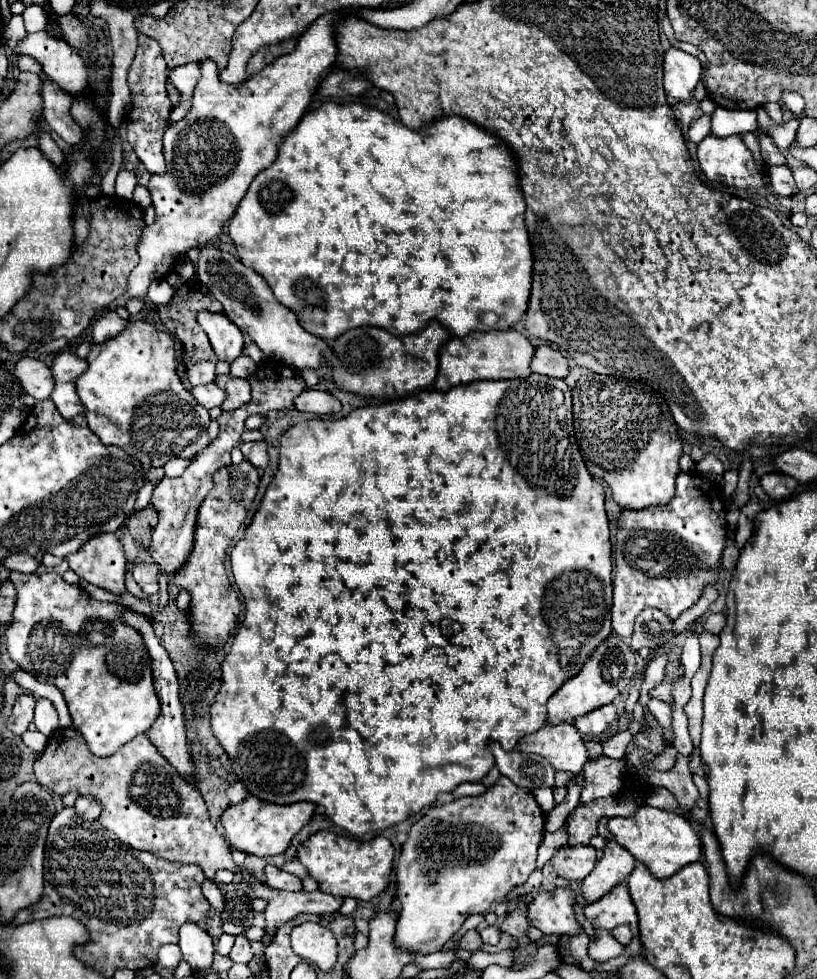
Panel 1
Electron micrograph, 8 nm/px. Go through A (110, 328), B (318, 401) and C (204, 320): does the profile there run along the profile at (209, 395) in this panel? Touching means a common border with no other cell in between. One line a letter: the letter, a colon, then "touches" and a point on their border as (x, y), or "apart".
A: apart
B: apart
C: apart

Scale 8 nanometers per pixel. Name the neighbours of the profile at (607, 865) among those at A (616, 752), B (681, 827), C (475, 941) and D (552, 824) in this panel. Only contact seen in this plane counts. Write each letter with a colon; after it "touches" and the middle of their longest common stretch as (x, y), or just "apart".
A: apart
B: touches (626, 849)
C: apart
D: apart

